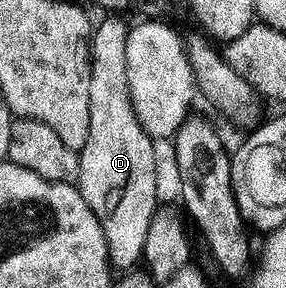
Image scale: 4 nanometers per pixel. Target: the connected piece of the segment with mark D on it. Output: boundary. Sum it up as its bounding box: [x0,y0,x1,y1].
[77,16,157,272]

